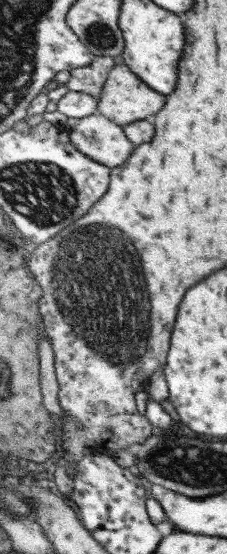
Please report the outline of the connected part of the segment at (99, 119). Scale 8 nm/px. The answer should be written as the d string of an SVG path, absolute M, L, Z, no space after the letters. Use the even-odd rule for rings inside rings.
M97 113L83 119L68 118L64 127L82 153L111 168L124 165L137 148L124 126L112 122L104 114Z

